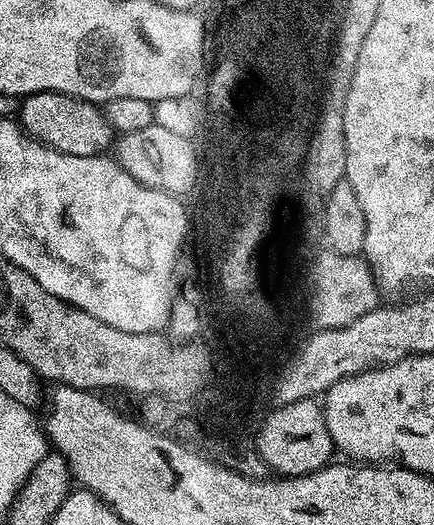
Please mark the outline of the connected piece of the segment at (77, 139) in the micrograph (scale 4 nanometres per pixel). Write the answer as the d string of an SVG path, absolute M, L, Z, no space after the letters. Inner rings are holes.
M32 92L18 104L18 123L40 144L62 154L103 156L113 147L114 133L103 111L89 100L79 100L61 92Z

